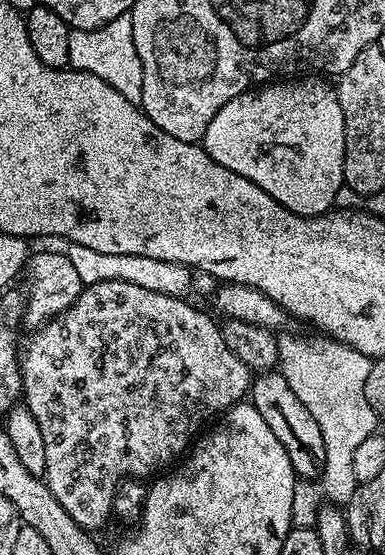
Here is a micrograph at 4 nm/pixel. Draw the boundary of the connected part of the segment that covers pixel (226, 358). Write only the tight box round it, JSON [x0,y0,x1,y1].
[19,280,251,533]

